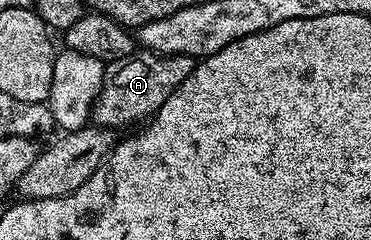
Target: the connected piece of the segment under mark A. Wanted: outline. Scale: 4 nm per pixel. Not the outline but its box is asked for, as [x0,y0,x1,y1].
[92,49,197,129]

